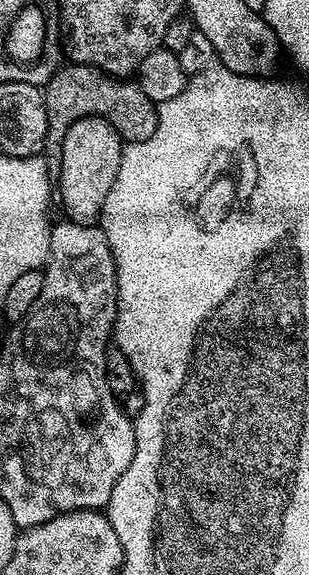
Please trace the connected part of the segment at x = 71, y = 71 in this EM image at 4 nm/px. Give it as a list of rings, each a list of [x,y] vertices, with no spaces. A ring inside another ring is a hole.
[[[67,62],[67,65],[56,67],[50,80],[42,85],[45,114],[47,115],[47,137],[43,143],[43,152],[47,169],[55,174],[59,171],[59,155],[61,142],[65,138],[65,130],[75,120],[83,116],[100,116],[124,141],[144,140],[157,130],[159,113],[157,105],[139,88],[138,83],[127,78],[116,78],[87,64]],[[131,83],[131,84],[130,84]]]

